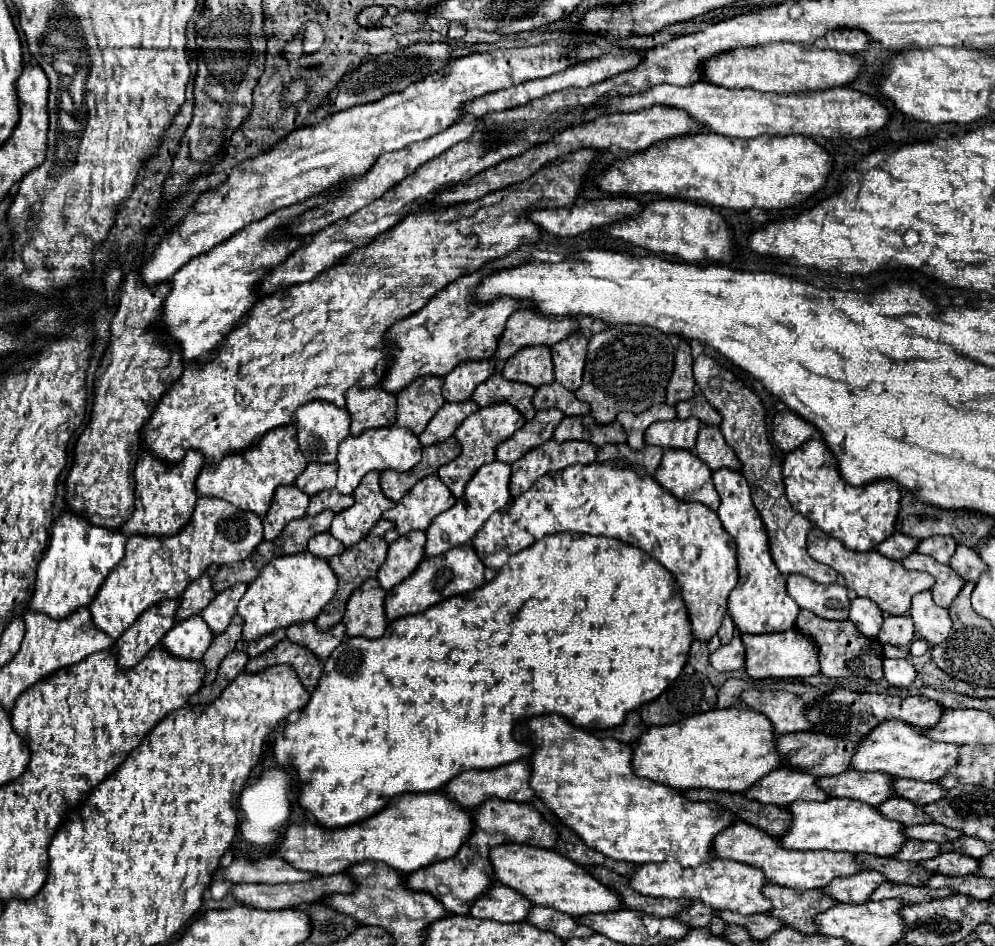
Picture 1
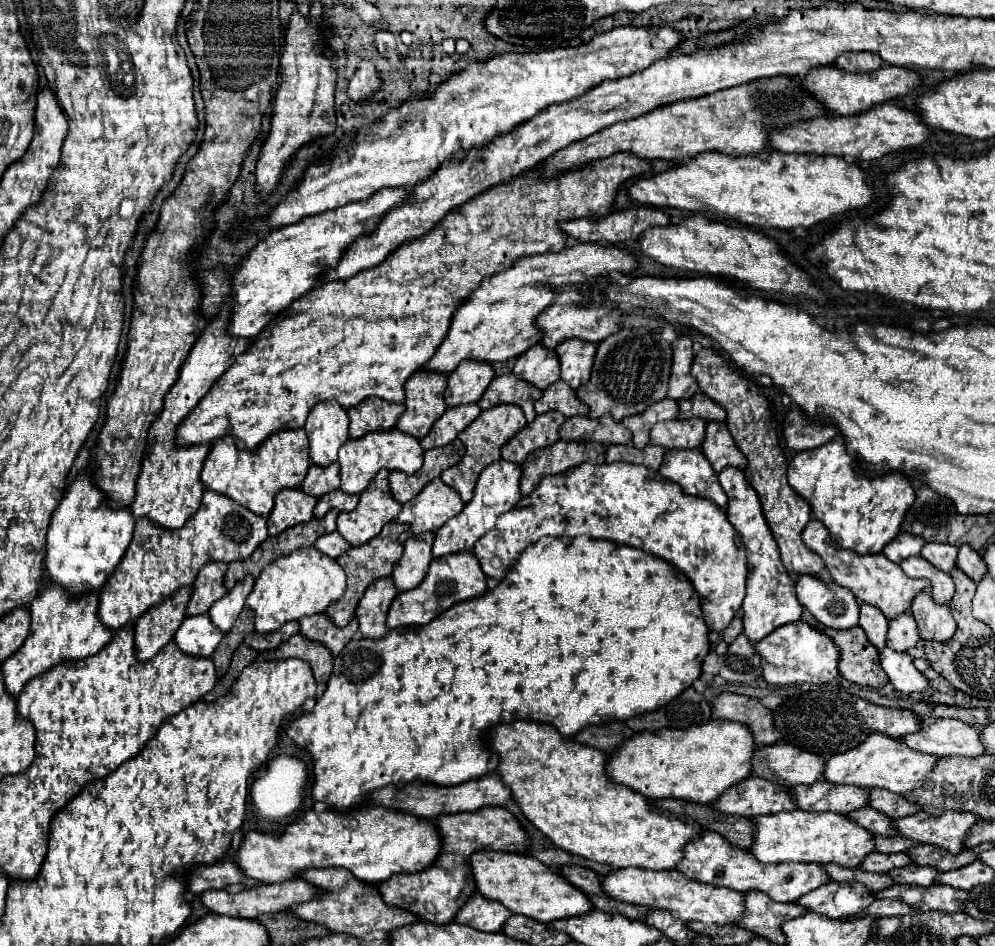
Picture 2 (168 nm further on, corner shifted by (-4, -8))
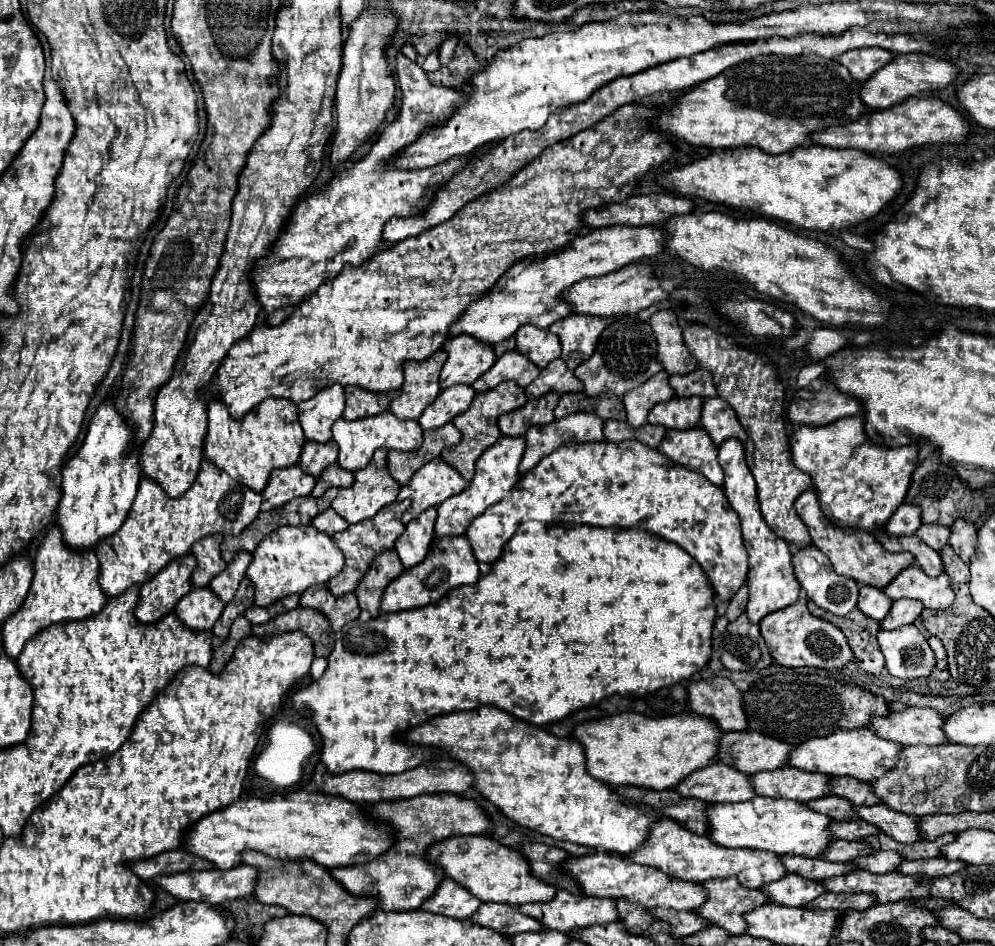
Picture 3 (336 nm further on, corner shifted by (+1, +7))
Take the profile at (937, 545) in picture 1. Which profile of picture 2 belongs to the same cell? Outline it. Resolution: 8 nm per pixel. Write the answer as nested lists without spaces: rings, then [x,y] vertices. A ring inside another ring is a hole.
[[[924,544],[920,554],[922,558],[926,558],[930,564],[940,568],[942,572],[950,572],[950,568],[954,566],[958,548],[950,544]]]

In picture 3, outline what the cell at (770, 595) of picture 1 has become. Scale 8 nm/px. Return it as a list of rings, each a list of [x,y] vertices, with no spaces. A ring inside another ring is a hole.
[[[729,439],[719,447],[719,465],[725,473],[725,485],[723,491],[731,503],[731,507],[737,511],[743,527],[743,543],[749,553],[749,573],[747,573],[747,587],[749,587],[749,601],[747,601],[747,617],[751,623],[759,623],[765,615],[779,611],[783,607],[793,605],[799,599],[799,581],[793,573],[791,553],[783,539],[779,539],[769,525],[763,521],[759,503],[757,503],[757,489],[753,475],[745,463],[743,445],[739,439]]]

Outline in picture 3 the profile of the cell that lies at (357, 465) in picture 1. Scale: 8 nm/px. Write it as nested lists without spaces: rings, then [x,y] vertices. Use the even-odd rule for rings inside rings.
[[[385,411],[375,417],[363,417],[357,421],[339,419],[333,425],[333,441],[339,445],[339,467],[355,473],[369,465],[377,447],[395,451],[413,451],[423,443],[423,429],[417,421],[401,421],[393,413]]]

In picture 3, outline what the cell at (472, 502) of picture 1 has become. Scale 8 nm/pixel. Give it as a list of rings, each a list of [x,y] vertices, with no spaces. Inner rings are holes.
[[[501,437],[495,445],[485,449],[485,453],[477,459],[475,477],[469,483],[469,487],[451,499],[445,499],[439,505],[439,509],[437,509],[439,513],[437,513],[437,521],[435,521],[435,535],[463,535],[475,517],[479,517],[493,503],[501,501],[519,481],[517,467],[519,467],[523,451],[525,451],[523,437]]]

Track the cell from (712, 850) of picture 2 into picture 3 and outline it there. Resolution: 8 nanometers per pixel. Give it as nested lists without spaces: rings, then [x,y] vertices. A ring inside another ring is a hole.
[[[661,817],[651,827],[651,837],[627,859],[633,863],[657,867],[671,877],[679,877],[683,881],[693,881],[693,883],[705,883],[717,877],[737,877],[743,887],[751,887],[751,889],[759,889],[761,885],[767,885],[787,875],[787,869],[783,869],[783,861],[777,853],[721,847],[709,837],[701,837],[691,833],[689,829],[683,829],[683,825],[671,821],[669,817]]]

